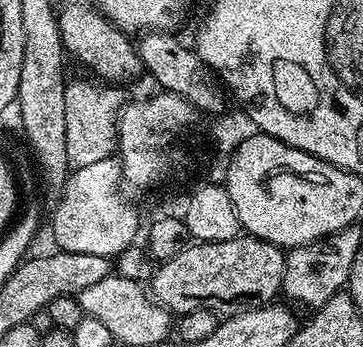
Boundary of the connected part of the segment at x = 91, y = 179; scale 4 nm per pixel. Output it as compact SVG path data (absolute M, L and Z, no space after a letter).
M115 155L68 174L63 192L52 210L53 237L58 250L113 259L134 246L139 217L121 195L122 178L123 167Z

